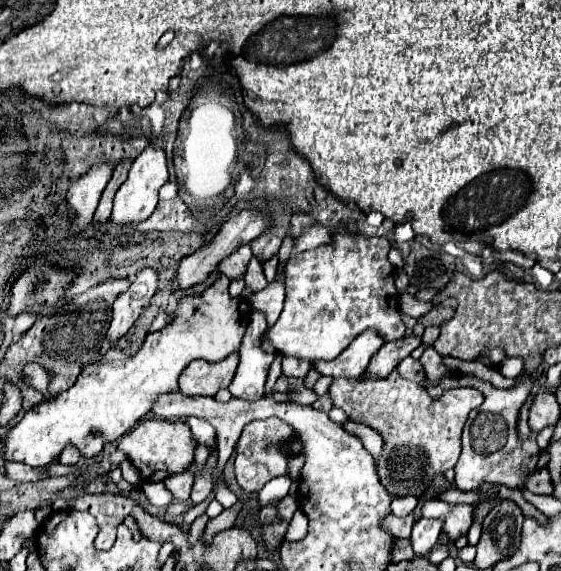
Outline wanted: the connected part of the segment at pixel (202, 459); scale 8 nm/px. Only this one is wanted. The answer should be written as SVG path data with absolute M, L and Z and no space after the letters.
M197 444L195 449L195 462L196 462L196 472L194 474L198 474L202 472L202 468L204 467L204 464L209 456L209 449L207 446L202 444Z

